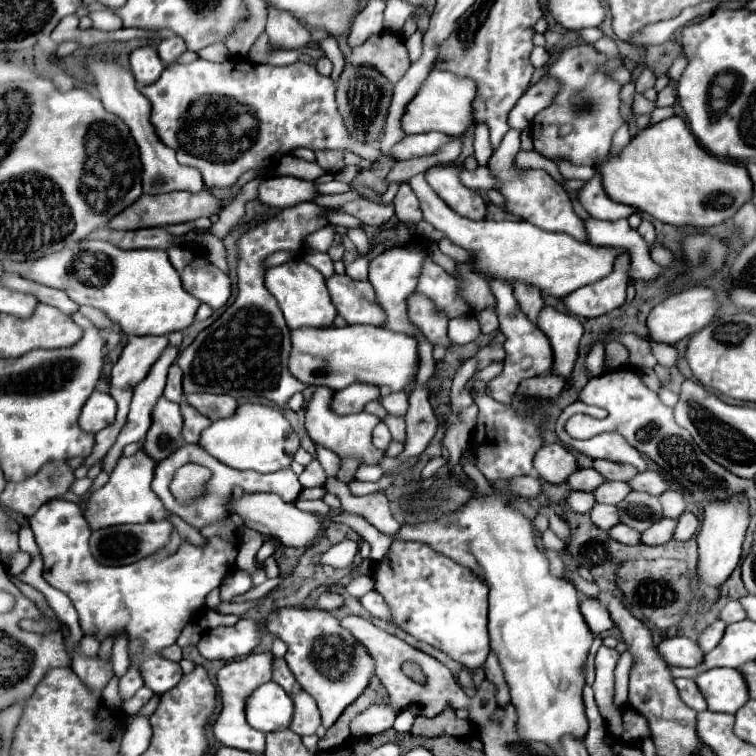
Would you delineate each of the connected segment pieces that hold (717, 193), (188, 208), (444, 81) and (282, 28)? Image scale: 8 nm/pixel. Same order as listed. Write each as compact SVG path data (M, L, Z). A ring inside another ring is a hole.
M676 115L638 131L630 139L630 143L618 151L618 155L608 155L598 165L598 169L600 169L602 187L612 201L630 205L636 211L670 225L712 227L734 217L734 213L742 207L742 203L750 201L750 177L746 173L746 167L738 163L722 161L706 153L698 145L696 137L688 131L686 123Z
M172 191L172 193L162 193L162 195L140 195L138 201L134 201L130 207L126 207L122 213L112 217L106 227L108 229L142 229L142 227L166 227L174 223L186 223L194 221L198 217L210 217L214 211L220 211L222 201L210 195L208 191L204 193L186 193L186 191Z
M432 71L426 81L420 85L418 93L412 97L412 101L406 105L404 115L400 117L400 127L404 133L428 133L438 131L444 135L458 135L470 129L472 113L470 113L470 101L474 99L476 85L470 79L454 77L446 71Z
M268 9L268 25L266 35L270 45L278 49L302 49L312 43L312 37L306 29L298 27L298 21L290 17L290 13L282 13L276 9Z

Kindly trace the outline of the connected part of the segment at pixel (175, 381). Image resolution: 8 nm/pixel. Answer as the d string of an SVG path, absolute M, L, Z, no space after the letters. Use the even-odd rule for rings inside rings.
M172 365L168 371L168 383L164 389L164 397L174 403L182 399L182 371L178 365Z

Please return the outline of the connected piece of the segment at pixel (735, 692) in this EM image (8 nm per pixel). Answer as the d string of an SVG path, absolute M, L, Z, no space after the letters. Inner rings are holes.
M710 669L694 681L708 703L708 711L736 713L750 699L746 683L736 669Z

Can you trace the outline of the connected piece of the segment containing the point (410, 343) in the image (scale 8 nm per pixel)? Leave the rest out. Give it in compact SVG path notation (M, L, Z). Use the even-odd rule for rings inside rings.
M348 325L330 329L296 329L292 331L290 373L308 385L324 385L334 391L352 383L368 383L404 391L416 377L420 355L414 337L386 327Z

